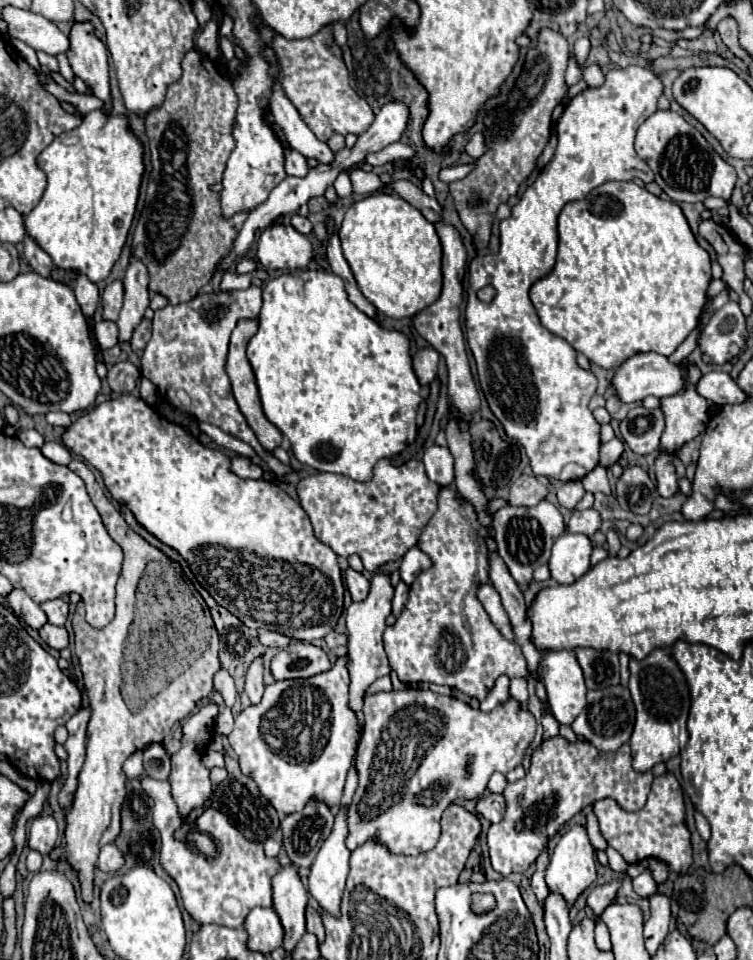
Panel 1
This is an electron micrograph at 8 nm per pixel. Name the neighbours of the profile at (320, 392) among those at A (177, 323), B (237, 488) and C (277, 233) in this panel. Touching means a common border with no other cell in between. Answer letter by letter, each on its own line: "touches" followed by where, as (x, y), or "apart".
A: touches (262, 303)
B: apart
C: touches (294, 269)

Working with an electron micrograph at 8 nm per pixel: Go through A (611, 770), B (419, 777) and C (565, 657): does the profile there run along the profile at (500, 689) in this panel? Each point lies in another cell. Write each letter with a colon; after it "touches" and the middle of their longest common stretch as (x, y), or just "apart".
A: apart
B: touches (494, 708)
C: apart

